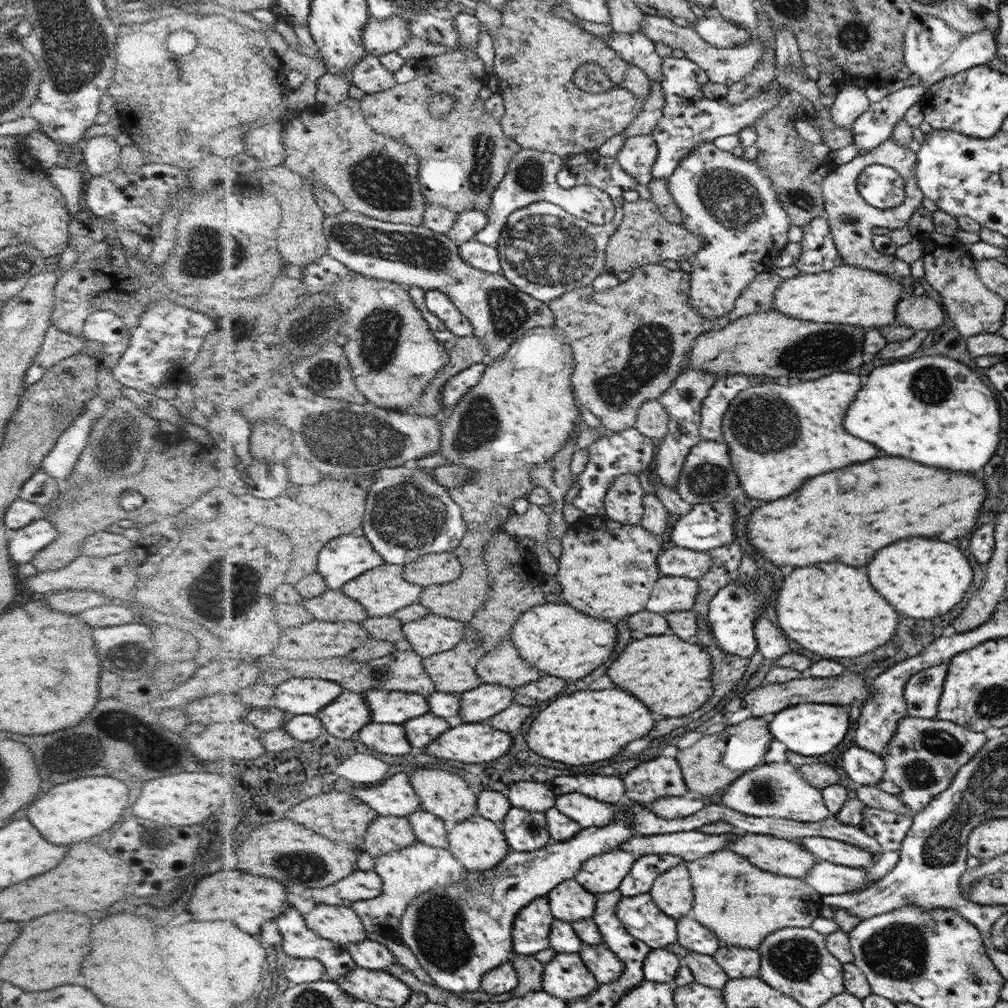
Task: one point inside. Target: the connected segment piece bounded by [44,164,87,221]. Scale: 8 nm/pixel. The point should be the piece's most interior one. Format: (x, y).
(70, 181)

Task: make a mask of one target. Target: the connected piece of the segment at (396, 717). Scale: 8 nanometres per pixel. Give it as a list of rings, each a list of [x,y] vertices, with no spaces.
[[[368,689],[364,695],[378,723],[404,724],[431,712],[428,695],[382,689]]]

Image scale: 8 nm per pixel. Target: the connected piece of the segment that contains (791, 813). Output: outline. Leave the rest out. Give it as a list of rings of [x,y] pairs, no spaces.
[[[770,762],[747,770],[722,796],[722,805],[748,816],[774,817],[796,822],[820,822],[832,816],[826,808],[821,790],[810,786],[792,762]]]

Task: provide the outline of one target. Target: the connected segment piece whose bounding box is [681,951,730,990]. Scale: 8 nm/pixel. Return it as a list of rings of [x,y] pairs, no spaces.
[[[689,951],[681,961],[693,971],[695,982],[698,984],[721,990],[730,979],[713,955]]]

